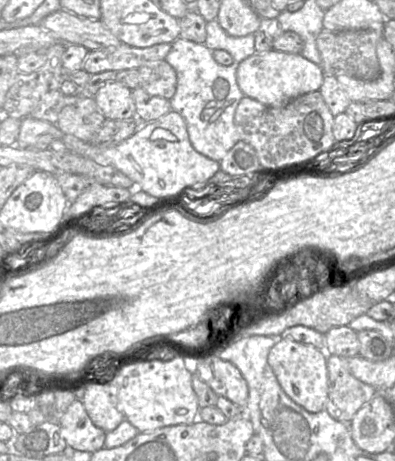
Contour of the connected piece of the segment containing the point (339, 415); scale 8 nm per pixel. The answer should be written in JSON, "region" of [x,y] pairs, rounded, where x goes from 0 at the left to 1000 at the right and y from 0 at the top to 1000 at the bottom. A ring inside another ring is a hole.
{"region":[[[828,772],[830,857],[823,889],[848,911],[884,920],[901,894],[934,872],[957,846],[901,822],[866,774]]]}

